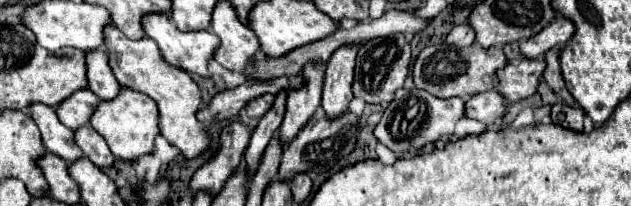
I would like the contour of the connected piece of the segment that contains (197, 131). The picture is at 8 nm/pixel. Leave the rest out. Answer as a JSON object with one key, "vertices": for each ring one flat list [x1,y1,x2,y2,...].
{"vertices":[[115,25,107,27,103,47,107,47,109,63,117,81,127,89,147,93,157,103,161,135,171,145,175,145,185,159,195,159,203,155,211,147,211,137,203,121,197,119,197,111,203,107,203,101,201,101,199,87,191,79,191,75,185,73,183,69,175,69,167,65,167,61,163,61,159,53,159,47,149,37,143,37,141,41,131,41]]}

